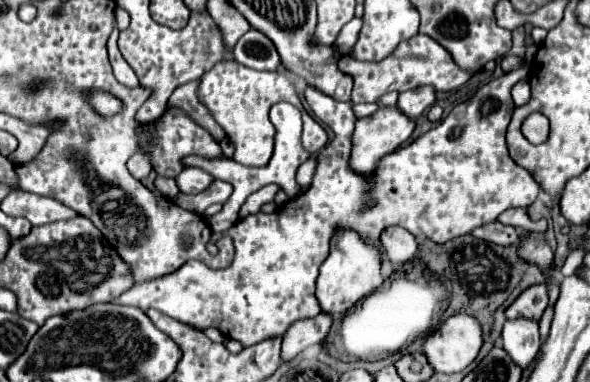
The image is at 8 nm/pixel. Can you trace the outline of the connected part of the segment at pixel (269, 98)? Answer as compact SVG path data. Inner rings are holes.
M218 62L218 66L206 72L200 80L198 96L210 108L210 112L216 114L216 122L224 128L228 138L234 142L236 162L244 166L266 166L268 164L272 156L272 148L274 148L274 128L272 128L272 122L268 120L268 110L276 102L290 102L302 112L302 120L304 120L302 144L306 150L318 152L326 146L328 136L324 128L304 110L294 90L294 84L284 74L277 71L250 70L238 62Z

